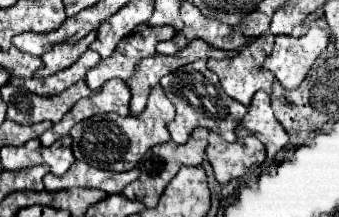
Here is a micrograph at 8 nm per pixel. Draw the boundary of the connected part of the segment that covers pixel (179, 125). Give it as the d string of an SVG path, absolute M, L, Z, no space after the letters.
M196 60L196 62L190 62L170 74L166 74L160 82L160 86L164 88L168 100L176 106L176 118L168 124L168 132L172 136L174 142L178 144L184 144L192 130L202 126L202 128L208 128L208 130L214 130L216 134L220 134L226 142L234 142L236 136L234 136L234 128L238 126L238 122L244 118L246 114L246 106L236 102L234 98L230 98L220 82L218 82L218 76L206 68L206 62L204 60Z

